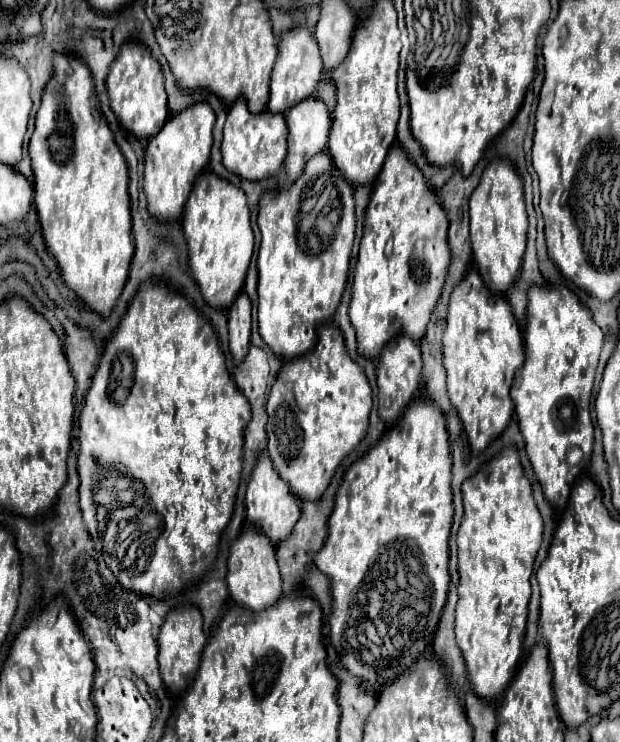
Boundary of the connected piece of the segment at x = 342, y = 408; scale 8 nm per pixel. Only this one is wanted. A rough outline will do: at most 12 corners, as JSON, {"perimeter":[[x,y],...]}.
{"perimeter":[[334,326],[270,390],[268,456],[320,500],[372,392]]}

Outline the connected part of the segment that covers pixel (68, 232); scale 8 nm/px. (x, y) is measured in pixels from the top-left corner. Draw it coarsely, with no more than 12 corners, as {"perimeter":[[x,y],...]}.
{"perimeter":[[80,58],[30,156],[62,278],[110,316],[134,256],[128,164]]}

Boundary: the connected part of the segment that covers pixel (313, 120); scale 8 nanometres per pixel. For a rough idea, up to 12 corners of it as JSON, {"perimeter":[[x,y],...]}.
{"perimeter":[[308,98],[288,110],[284,170],[292,184],[326,148],[332,116]]}

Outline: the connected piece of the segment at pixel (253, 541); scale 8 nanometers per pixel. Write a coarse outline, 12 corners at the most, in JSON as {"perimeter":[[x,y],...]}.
{"perimeter":[[242,530],[230,546],[230,596],[254,612],[282,596],[276,546]]}

